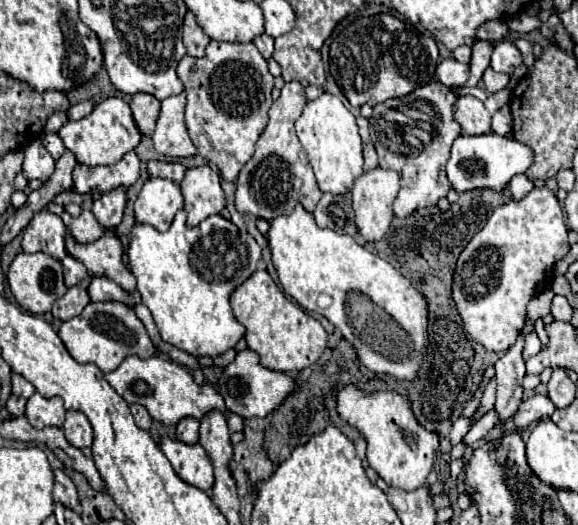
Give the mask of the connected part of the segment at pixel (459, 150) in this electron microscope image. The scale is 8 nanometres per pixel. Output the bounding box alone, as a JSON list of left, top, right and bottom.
[446,133,534,193]

